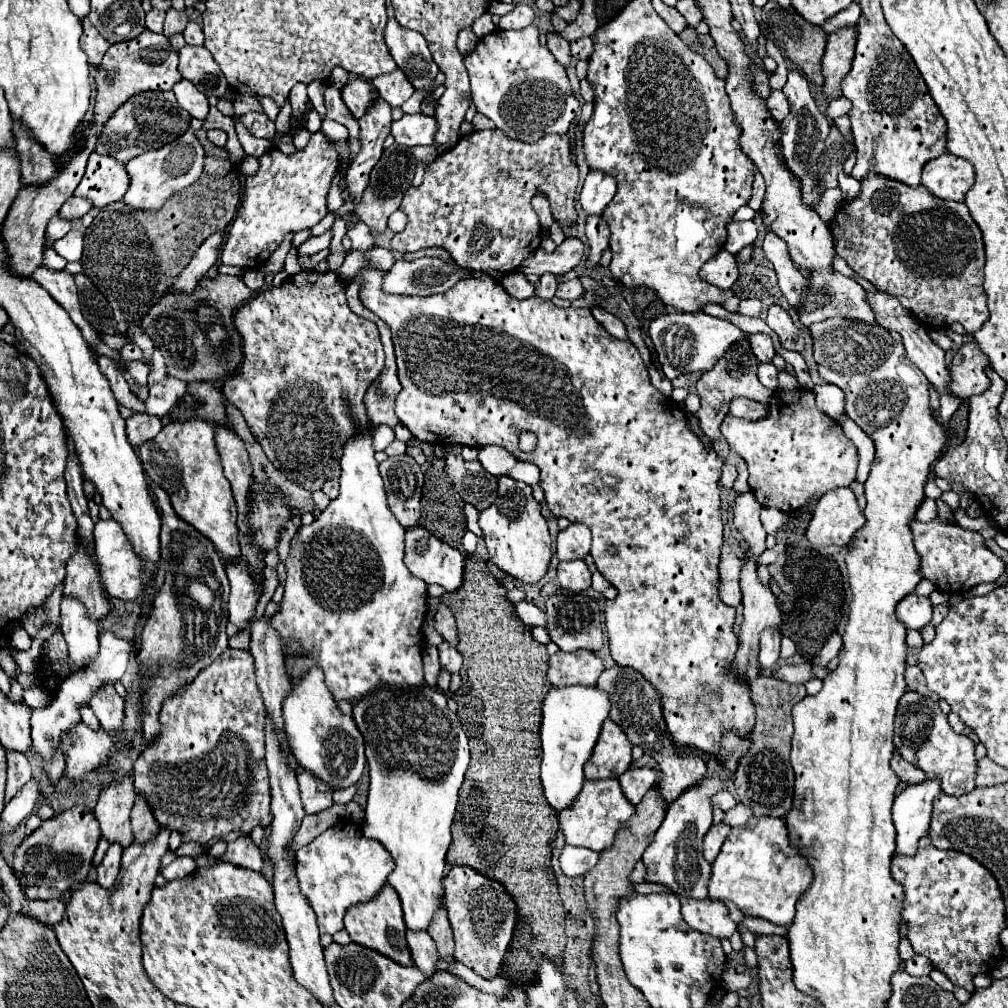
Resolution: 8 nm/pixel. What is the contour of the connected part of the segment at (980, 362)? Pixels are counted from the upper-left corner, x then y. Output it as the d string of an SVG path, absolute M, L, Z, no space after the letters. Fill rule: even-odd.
M973 341L963 343L963 347L955 353L953 363L949 365L949 393L959 397L961 401L967 401L973 395L981 395L989 387L989 379L985 375L985 367L989 365L989 359Z

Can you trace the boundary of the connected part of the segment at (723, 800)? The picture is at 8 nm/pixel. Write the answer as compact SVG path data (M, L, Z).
M721 791L721 793L717 793L717 797L713 797L713 807L719 807L723 811L729 811L735 803L737 803L737 799L729 791Z

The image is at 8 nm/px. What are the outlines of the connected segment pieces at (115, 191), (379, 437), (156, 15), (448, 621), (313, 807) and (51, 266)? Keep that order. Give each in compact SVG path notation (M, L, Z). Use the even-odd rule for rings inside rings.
M93 153L93 157L89 157L85 177L75 189L75 195L89 199L95 209L103 209L121 201L127 187L129 175L125 171L125 163L109 155Z
M377 425L375 429L371 429L371 435L373 435L373 449L375 451L383 451L395 439L395 433L389 425Z
M151 9L147 13L147 29L153 33L161 33L163 31L163 19L165 19L165 11Z
M441 603L437 609L435 629L443 635L445 641L449 641L451 645L457 645L457 621L455 621L455 615L447 603Z
M301 769L297 773L297 781L305 813L319 813L333 805L333 789L325 781L319 781L307 769Z
M45 249L45 255L43 255L43 267L47 267L49 271L61 271L63 267L67 265L67 261L53 249Z

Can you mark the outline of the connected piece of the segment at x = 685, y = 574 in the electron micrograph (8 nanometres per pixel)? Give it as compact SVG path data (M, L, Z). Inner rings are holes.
M365 269L359 273L363 287L361 287L361 301L369 307L377 317L387 321L393 333L395 357L397 357L397 371L399 381L403 385L401 393L395 399L395 413L399 421L419 439L433 445L467 445L467 447L485 447L485 445L499 445L507 449L515 459L535 463L541 469L541 487L545 491L545 501L555 517L565 517L569 521L579 521L587 525L593 533L593 547L591 555L599 573L617 589L617 599L607 601L605 605L605 625L609 631L609 649L611 657L617 665L635 667L647 681L651 681L657 691L661 693L661 701L665 707L665 723L671 733L671 739L679 747L691 747L705 751L709 755L717 753L717 741L721 737L721 729L725 725L733 725L733 729L741 729L741 733L749 733L755 725L755 709L749 697L749 685L733 685L729 677L725 677L725 665L733 661L733 653L737 651L737 637L733 633L735 623L735 609L727 607L719 601L717 583L719 583L719 561L721 561L721 547L723 547L723 523L719 513L719 477L723 461L717 457L713 449L707 449L695 433L687 427L685 413L677 409L677 403L665 395L661 395L649 379L649 371L643 365L639 351L633 343L617 341L605 327L593 317L591 309L559 309L551 301L541 301L539 297L529 299L513 299L499 281L493 279L463 279L449 291L441 295L429 297L407 297L407 295L387 295L381 289L383 271ZM533 431L539 439L533 453L521 453L519 449L519 433ZM607 545L617 547L617 555L607 551Z

